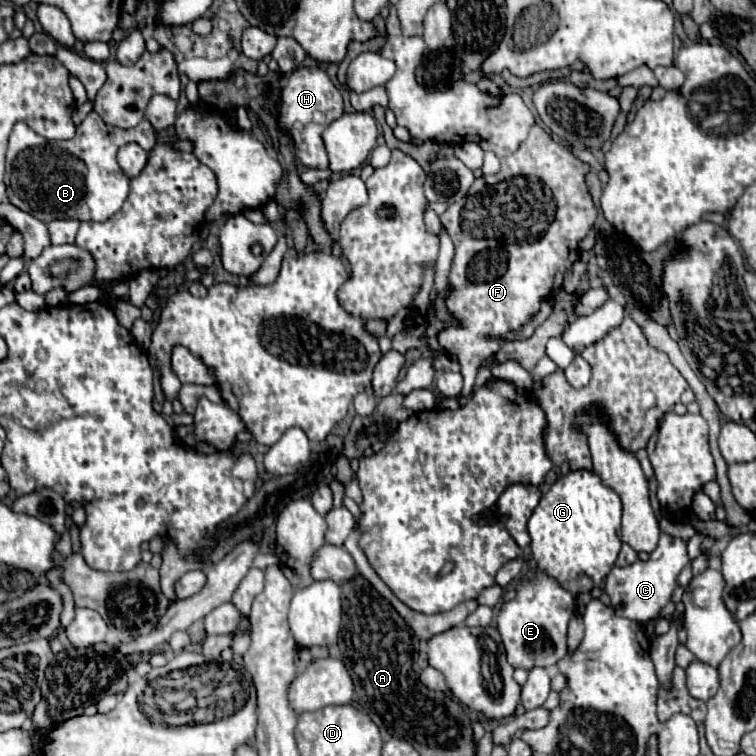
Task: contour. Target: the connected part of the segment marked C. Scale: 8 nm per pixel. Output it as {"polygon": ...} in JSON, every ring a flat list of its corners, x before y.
{"polygon":[[662,533,658,547,650,555,648,561,636,561,628,567,614,567,610,571,610,575,606,577,604,591,610,595,616,615,632,619,636,623,644,623,644,621,656,617,658,611,670,601,670,595,676,589,676,579,678,579,680,571,690,563,686,545,688,545,688,541]]}

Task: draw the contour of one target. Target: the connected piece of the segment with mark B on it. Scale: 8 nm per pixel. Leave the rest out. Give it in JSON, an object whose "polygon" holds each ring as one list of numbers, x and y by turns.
{"polygon":[[90,111,70,141,48,141,36,135,24,121,18,121,12,129,6,157,4,181,8,201,44,223,54,219,106,221,120,211,130,191,130,179,116,161,118,149,130,142,139,142,150,151,156,144,156,132,148,121,132,129,112,127,96,111]]}

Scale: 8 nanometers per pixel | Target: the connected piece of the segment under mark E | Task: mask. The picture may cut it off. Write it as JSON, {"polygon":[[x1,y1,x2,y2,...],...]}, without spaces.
{"polygon":[[530,569,518,583,516,597,502,605,498,613,498,631,502,635,508,663,514,669,532,667,554,667,566,651,566,629,574,615,576,599,572,593,564,591,552,577,544,575,540,569]]}

